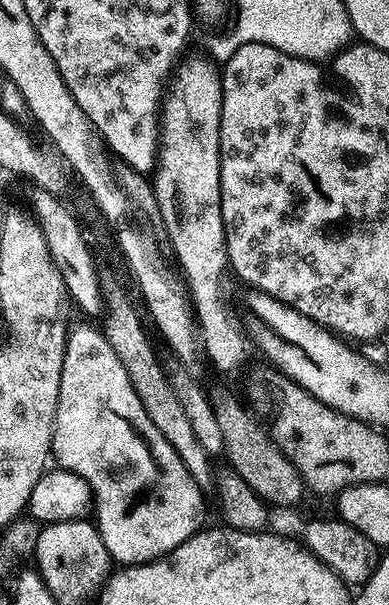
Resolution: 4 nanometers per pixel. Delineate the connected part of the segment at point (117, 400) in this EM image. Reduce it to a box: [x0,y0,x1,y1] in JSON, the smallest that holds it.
[51,324,204,565]

